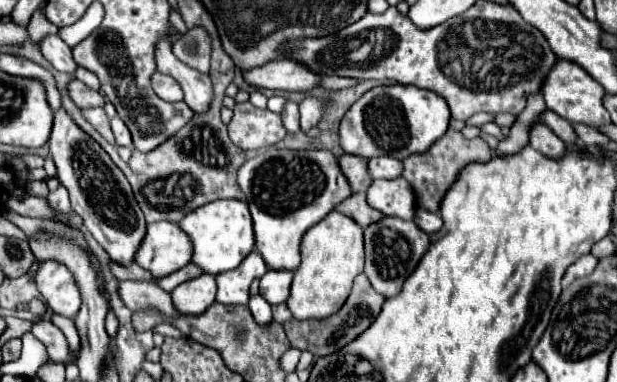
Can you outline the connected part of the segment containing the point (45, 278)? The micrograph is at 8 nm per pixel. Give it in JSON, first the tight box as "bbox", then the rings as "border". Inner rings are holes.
{"bbox":[35,260,81,318],"border":[[[55,260],[41,262],[35,274],[35,284],[54,313],[75,318],[81,306],[81,295],[65,266]]]}

